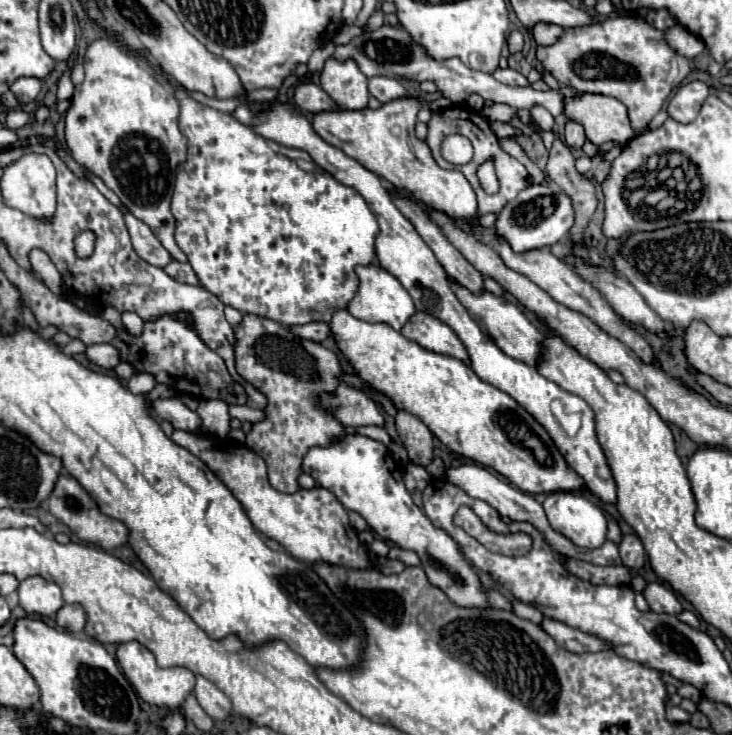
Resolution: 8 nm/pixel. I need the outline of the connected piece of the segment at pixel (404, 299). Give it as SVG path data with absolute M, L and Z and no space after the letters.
M380 264L358 266L356 274L360 280L360 286L358 286L356 296L348 302L348 312L358 320L384 322L384 324L392 326L394 330L400 330L408 322L408 318L416 312L414 302L412 302L410 294L406 292L406 288L400 284L400 280L396 276L392 276L390 272L386 272Z

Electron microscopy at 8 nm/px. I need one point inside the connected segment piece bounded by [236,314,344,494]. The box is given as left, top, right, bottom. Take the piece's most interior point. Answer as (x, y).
(293, 372)

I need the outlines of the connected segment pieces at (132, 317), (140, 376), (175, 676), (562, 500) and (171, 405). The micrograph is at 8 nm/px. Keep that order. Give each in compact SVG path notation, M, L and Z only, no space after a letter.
M124 312L124 314L122 314L122 320L124 320L124 324L126 324L126 330L128 330L132 336L140 336L144 322L142 322L142 318L140 318L138 314L134 314L134 312Z
M134 372L134 376L128 380L128 388L134 390L134 394L150 392L156 386L156 378L148 372Z
M126 642L126 644L120 644L118 646L118 652L116 652L116 658L118 658L118 664L120 668L124 670L126 678L130 680L130 684L134 686L134 690L138 692L138 696L152 704L152 706L166 706L170 710L176 710L184 704L184 700L194 692L194 686L196 686L196 676L186 670L186 668L160 668L156 664L156 658L154 654L142 646L140 642Z
M552 492L544 500L544 512L552 530L560 532L576 546L598 548L606 542L608 520L588 498L572 492Z
M178 396L154 400L154 412L162 420L168 420L176 430L188 430L188 432L200 430L200 416L186 404L182 404Z

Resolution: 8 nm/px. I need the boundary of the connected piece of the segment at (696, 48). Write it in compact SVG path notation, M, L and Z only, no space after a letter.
M674 24L672 28L664 30L664 38L666 38L668 46L670 46L674 52L678 52L678 54L682 54L682 56L686 56L686 58L694 58L694 56L698 56L700 52L704 52L704 42L702 42L698 36L690 34L690 32L688 32L684 26L680 26L680 24Z

